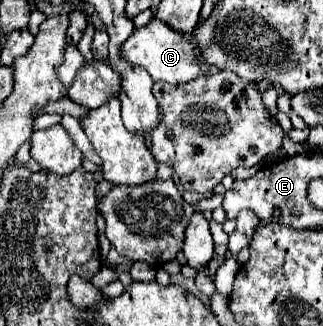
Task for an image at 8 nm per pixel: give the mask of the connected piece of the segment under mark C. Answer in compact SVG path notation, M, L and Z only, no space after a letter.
M152 20L150 24L136 28L132 36L122 44L122 52L130 64L142 66L154 80L166 80L170 84L186 84L198 76L208 76L212 72L210 64L198 64L202 52L196 44L194 34L180 34L168 28L168 24L162 20Z

